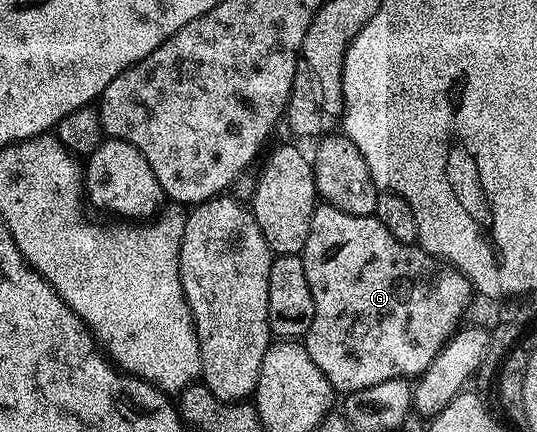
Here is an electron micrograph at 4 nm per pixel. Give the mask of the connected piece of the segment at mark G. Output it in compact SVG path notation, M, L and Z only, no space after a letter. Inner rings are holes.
M325 202L314 209L312 230L308 230L308 242L304 242L300 255L312 290L315 314L304 343L308 354L312 354L312 362L320 366L324 378L328 378L338 394L359 392L397 376L421 376L463 323L462 315L472 297L468 278L452 265L437 260L418 244L405 244L392 238L384 222L376 218L353 216Z

